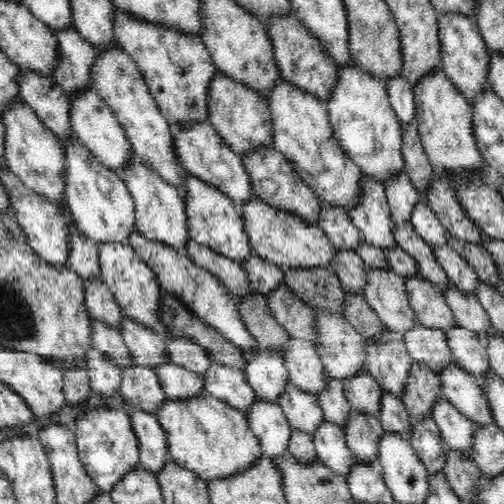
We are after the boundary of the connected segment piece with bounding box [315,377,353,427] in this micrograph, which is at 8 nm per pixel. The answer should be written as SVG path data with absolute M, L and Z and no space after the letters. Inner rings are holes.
M327 377L327 388L316 394L316 399L324 411L325 420L329 420L340 427L346 426L353 408L348 402L340 380Z

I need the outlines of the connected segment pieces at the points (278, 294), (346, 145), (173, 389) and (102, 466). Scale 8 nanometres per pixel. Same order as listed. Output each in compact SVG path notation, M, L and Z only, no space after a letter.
M286 284L268 292L266 298L272 315L291 338L316 340L315 310L306 305Z
M357 64L338 65L338 80L330 100L326 101L326 111L332 134L365 174L382 183L404 172L402 122L390 104L385 81L362 72Z
M170 359L162 362L154 372L159 377L167 398L172 400L190 400L192 396L205 390L202 376L174 364Z
M104 406L86 410L76 417L76 444L80 460L92 481L104 493L110 493L114 484L138 466L140 443L132 427L130 415L122 410L104 410Z

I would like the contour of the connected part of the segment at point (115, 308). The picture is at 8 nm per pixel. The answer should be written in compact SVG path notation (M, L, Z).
M99 278L86 279L84 282L85 304L89 316L120 331L125 317L112 291Z

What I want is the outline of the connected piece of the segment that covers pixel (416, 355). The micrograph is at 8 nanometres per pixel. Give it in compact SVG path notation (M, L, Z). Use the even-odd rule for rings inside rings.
M417 320L416 326L412 326L412 330L403 335L412 360L425 364L434 373L440 373L455 362L445 331L426 327Z

